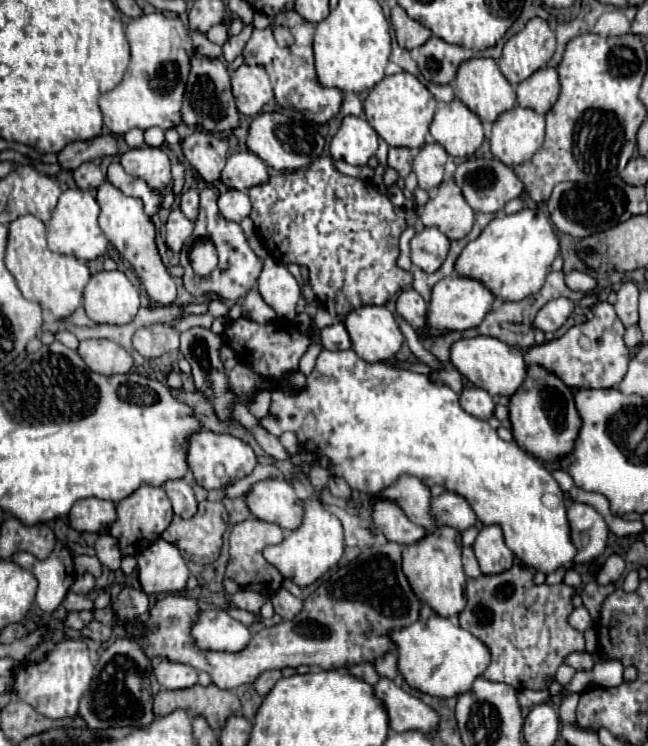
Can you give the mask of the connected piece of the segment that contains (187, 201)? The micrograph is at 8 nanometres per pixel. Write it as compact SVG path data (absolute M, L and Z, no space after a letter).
M188 189L182 193L182 199L180 199L180 209L182 213L190 219L190 221L196 221L198 217L198 207L200 207L200 195L198 195L198 189Z

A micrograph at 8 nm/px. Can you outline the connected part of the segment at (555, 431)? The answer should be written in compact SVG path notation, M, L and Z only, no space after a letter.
M528 365L526 379L510 397L510 421L516 443L538 459L552 461L568 455L580 431L580 415L574 407L574 391L542 365Z

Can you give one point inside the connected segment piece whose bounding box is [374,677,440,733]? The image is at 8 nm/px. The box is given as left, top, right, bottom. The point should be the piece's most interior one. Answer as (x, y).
(405, 712)

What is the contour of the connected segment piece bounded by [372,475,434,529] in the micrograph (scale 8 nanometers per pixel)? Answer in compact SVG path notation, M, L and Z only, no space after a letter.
M402 475L396 483L392 483L390 487L384 487L380 493L372 497L394 501L404 511L404 515L416 525L422 525L428 529L434 527L434 519L430 517L430 499L432 499L430 491L412 475Z

